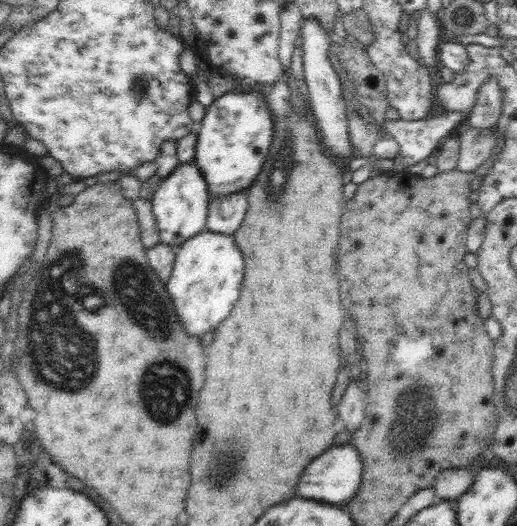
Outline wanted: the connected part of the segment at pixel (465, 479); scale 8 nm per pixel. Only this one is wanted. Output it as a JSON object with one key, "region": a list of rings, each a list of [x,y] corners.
{"region":[[[469,467],[443,468],[433,486],[437,499],[456,499],[465,494],[473,484],[474,476]]]}

